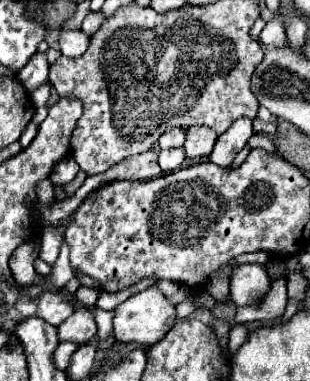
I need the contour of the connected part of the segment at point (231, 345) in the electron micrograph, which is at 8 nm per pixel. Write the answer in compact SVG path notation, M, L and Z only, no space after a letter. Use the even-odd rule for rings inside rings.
M236 324L229 335L228 349L230 353L235 353L236 350L246 341L248 331L245 324Z

